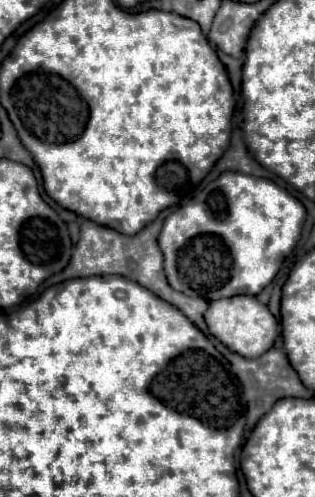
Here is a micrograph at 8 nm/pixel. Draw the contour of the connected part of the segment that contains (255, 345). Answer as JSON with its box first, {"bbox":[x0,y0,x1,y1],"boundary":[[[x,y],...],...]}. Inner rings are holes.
{"bbox":[204,296,278,358],"boundary":[[[232,296],[232,298],[226,298],[226,300],[210,302],[204,318],[206,318],[210,334],[216,336],[232,352],[236,352],[236,354],[240,354],[244,358],[262,356],[266,350],[272,348],[272,344],[274,344],[274,340],[278,336],[276,318],[254,296]]]}

